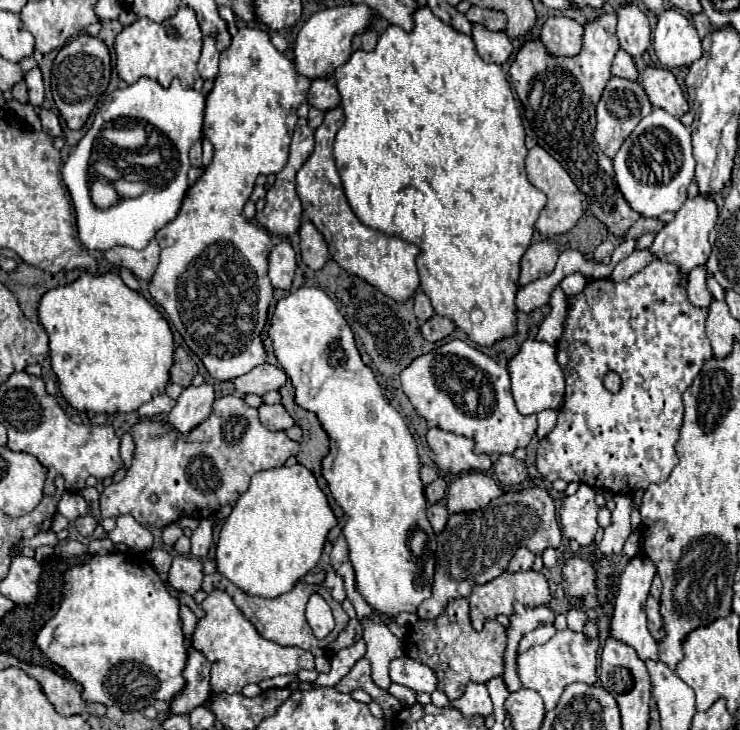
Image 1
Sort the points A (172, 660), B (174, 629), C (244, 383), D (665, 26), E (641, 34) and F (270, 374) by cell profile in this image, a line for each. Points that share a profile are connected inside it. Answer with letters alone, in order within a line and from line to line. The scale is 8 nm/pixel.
A B
C F
D
E

